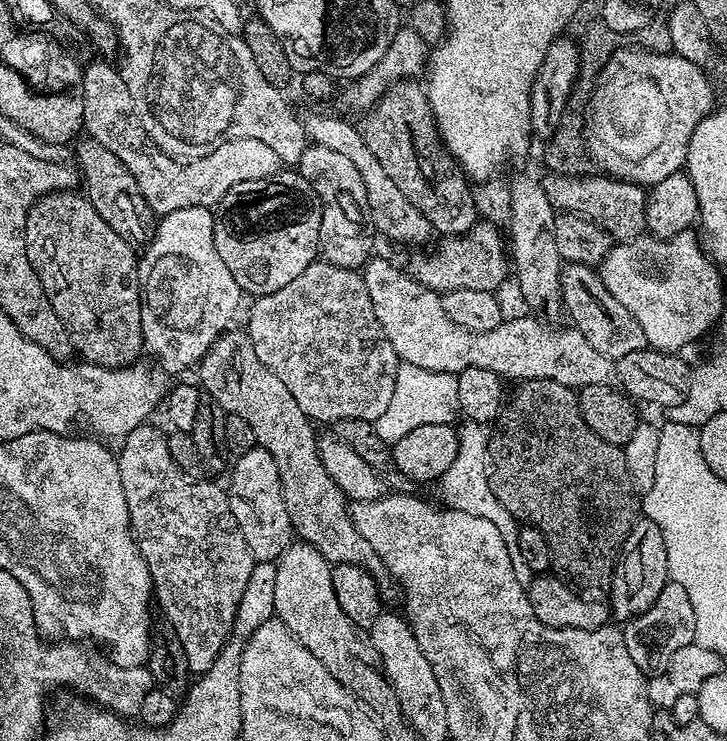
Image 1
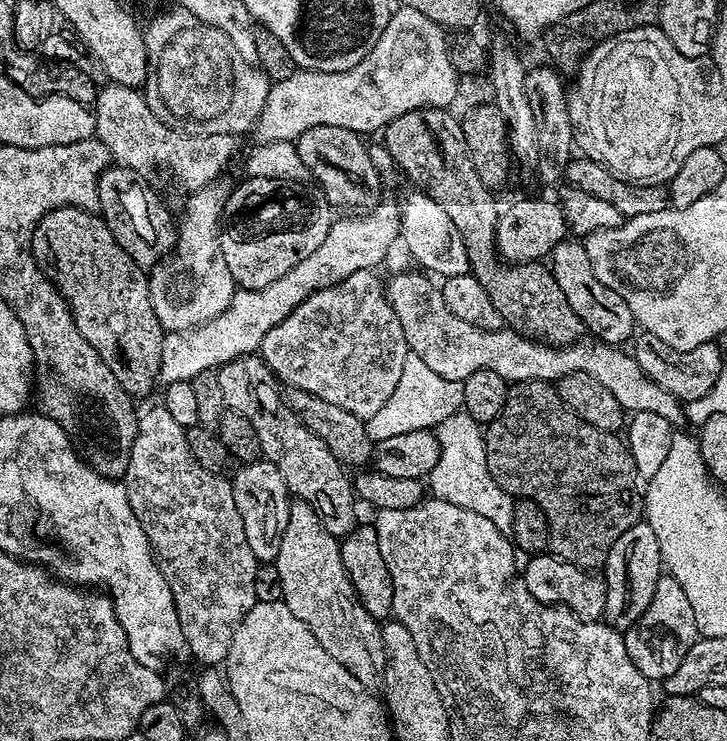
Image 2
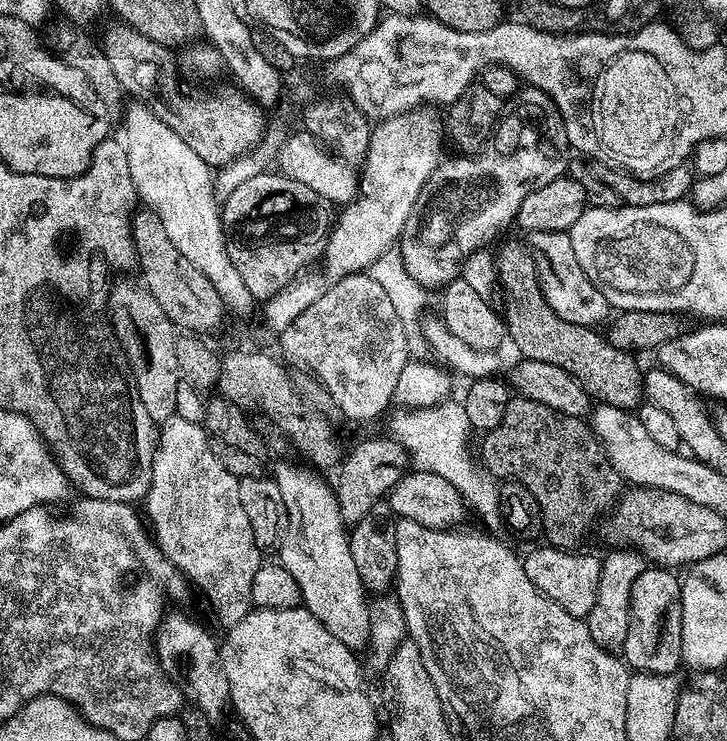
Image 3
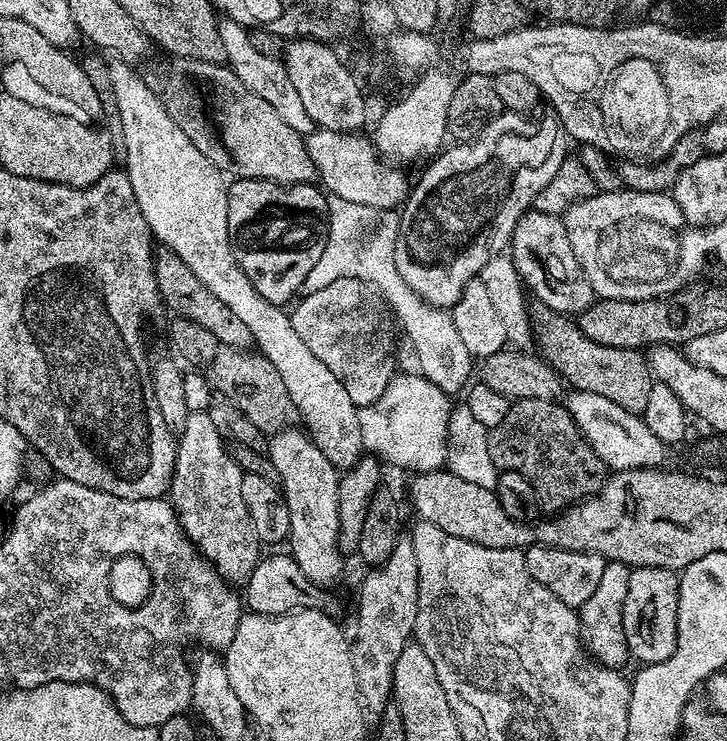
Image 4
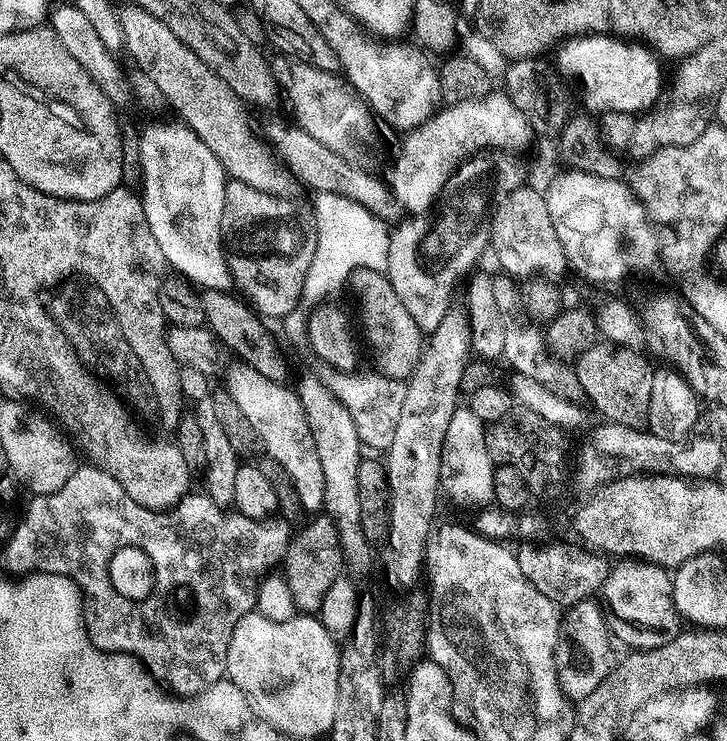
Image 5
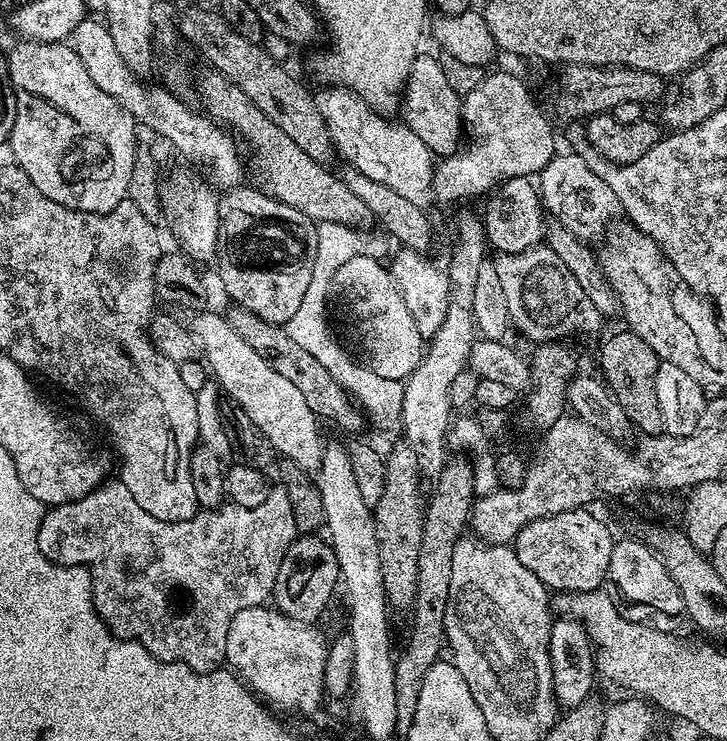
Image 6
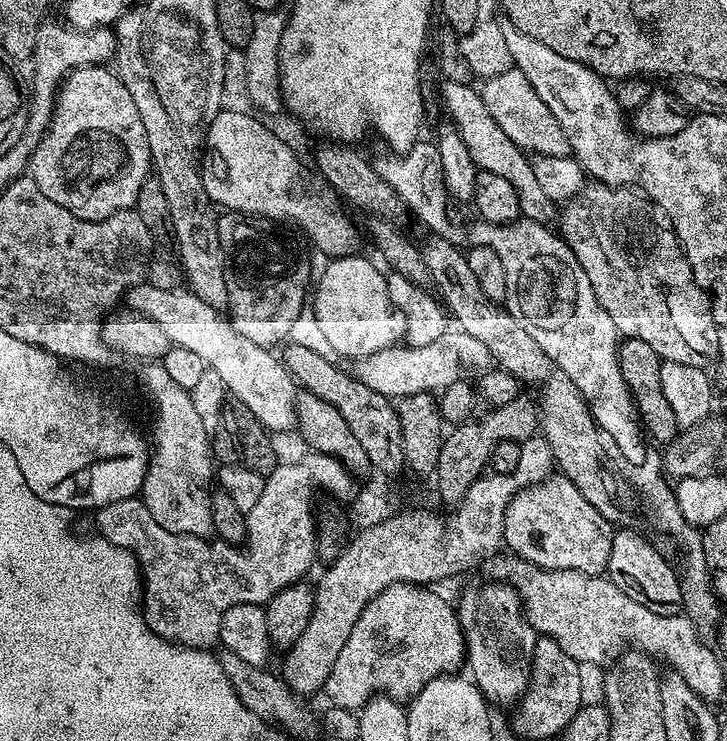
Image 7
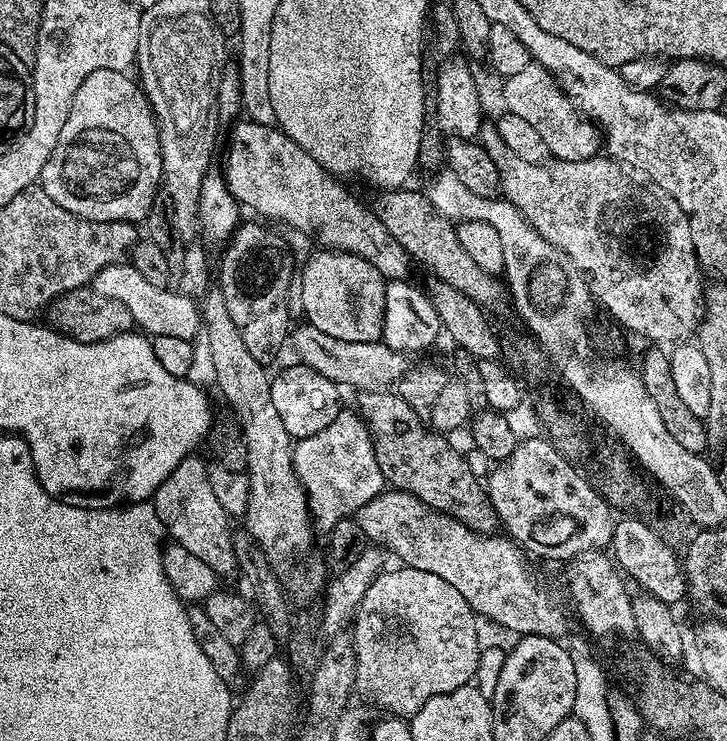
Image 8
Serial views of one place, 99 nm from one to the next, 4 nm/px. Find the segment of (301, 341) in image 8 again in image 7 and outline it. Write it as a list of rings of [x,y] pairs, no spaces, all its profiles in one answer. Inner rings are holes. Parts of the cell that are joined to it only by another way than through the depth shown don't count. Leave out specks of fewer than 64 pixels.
[[[449,330],[438,338],[438,342],[430,342],[430,346],[403,346],[404,348],[384,348],[365,360],[360,360],[354,367],[354,375],[362,381],[370,390],[389,398],[407,398],[423,392],[439,393],[446,386],[450,386],[459,380],[475,381],[482,374],[486,374],[493,367],[494,361],[484,343],[478,342],[470,334],[459,330]]]

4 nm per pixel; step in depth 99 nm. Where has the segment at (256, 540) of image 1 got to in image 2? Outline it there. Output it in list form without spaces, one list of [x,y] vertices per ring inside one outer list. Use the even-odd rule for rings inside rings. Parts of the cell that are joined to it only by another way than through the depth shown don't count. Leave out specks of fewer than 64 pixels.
[[[263,458],[241,463],[235,472],[236,476],[231,477],[234,506],[238,506],[238,514],[242,514],[242,530],[246,530],[246,543],[250,550],[254,550],[254,558],[261,565],[271,564],[278,558],[278,546],[282,546],[282,534],[288,521],[288,487],[282,474],[278,474],[278,466]]]

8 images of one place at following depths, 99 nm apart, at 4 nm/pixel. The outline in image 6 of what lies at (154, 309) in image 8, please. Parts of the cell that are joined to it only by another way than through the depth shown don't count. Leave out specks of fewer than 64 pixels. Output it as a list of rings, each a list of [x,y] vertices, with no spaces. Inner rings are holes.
[[[201,311],[195,317],[194,335],[215,383],[236,399],[233,401],[238,407],[250,414],[250,422],[254,422],[254,426],[258,426],[258,430],[270,438],[283,459],[285,456],[301,473],[319,472],[322,439],[316,429],[318,417],[312,413],[310,406],[306,406],[306,398],[302,398],[300,391],[287,378],[282,378],[272,364],[267,364],[263,356],[257,354],[248,343],[242,342],[240,335],[221,313],[219,316],[216,312],[208,311]]]

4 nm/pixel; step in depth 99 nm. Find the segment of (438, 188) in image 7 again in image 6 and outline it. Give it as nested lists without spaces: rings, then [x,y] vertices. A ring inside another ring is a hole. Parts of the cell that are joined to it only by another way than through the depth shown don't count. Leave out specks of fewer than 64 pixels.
[[[339,86],[321,87],[314,99],[324,119],[326,130],[332,139],[332,145],[338,156],[349,160],[353,169],[368,178],[388,186],[407,201],[414,202],[420,208],[433,199],[434,153],[403,122],[391,124],[391,119],[381,113],[373,112],[358,93],[350,88]]]

